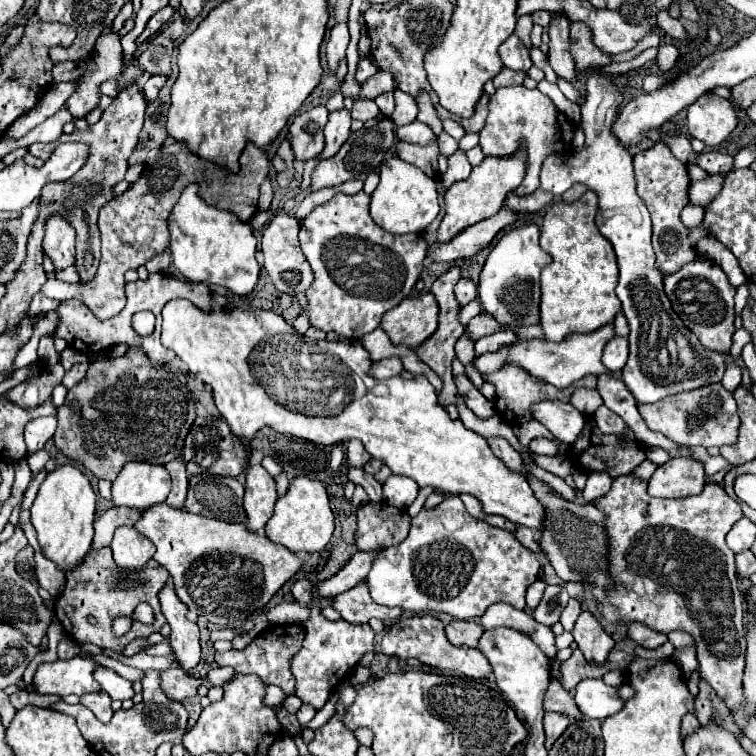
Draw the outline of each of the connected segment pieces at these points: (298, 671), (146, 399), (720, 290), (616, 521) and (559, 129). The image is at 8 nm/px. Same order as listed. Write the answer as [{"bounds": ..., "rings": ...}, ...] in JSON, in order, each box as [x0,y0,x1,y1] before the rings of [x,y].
[{"bounds":[292,579,374,711],"rings":[[[298,579],[294,581],[292,585],[292,595],[298,603],[302,605],[308,605],[312,611],[310,611],[310,619],[304,623],[304,629],[306,629],[306,639],[302,643],[302,649],[294,655],[292,659],[292,673],[296,677],[296,695],[312,705],[316,711],[324,707],[324,703],[328,701],[330,693],[334,689],[338,689],[348,677],[350,669],[354,665],[358,665],[360,657],[364,653],[370,653],[372,651],[372,643],[374,643],[374,631],[372,627],[366,623],[366,625],[352,625],[344,619],[340,619],[340,623],[334,623],[334,621],[328,621],[326,617],[320,615],[320,607],[318,603],[312,603],[312,583],[308,579]]]},{"bounds":[54,347,196,481],"rings":[[[132,347],[118,359],[94,361],[86,377],[68,391],[64,405],[58,409],[58,429],[54,433],[54,441],[66,457],[80,461],[96,477],[114,481],[120,469],[130,461],[164,465],[180,457],[180,449],[184,447],[184,439],[194,419],[196,411],[188,387],[178,377],[164,371],[164,367],[150,363],[140,347]]]},{"bounds":[664,259,736,355],"rings":[[[696,259],[684,265],[678,273],[664,277],[664,291],[672,301],[676,315],[700,339],[702,347],[722,355],[730,353],[734,327],[734,293],[736,287],[728,283],[726,273],[710,259]]]},{"bounds":[594,475,746,707],"rings":[[[620,475],[614,479],[608,495],[594,503],[606,515],[606,531],[610,537],[610,575],[614,579],[608,599],[598,607],[610,621],[640,621],[656,631],[670,633],[674,629],[686,631],[696,641],[696,657],[700,677],[716,691],[716,695],[728,705],[738,707],[742,703],[742,671],[744,671],[744,647],[746,631],[740,615],[740,599],[744,595],[738,589],[734,551],[726,545],[724,537],[742,517],[740,505],[726,495],[720,485],[706,485],[700,495],[684,499],[654,499],[646,493],[646,481],[634,475]]]},{"bounds":[480,87,574,195],"rings":[[[500,87],[490,97],[490,113],[486,119],[484,129],[480,131],[480,147],[486,155],[498,155],[506,157],[512,155],[520,141],[526,141],[528,149],[528,169],[522,185],[514,189],[516,195],[530,195],[540,187],[540,165],[550,153],[568,155],[570,153],[570,141],[572,141],[572,129],[574,125],[568,121],[564,113],[560,113],[554,103],[540,93],[538,89],[526,89],[526,87]]]}]

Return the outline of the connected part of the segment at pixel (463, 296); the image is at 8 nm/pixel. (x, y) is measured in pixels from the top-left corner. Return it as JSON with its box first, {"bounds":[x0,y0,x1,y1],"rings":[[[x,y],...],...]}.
{"bounds":[454,279,478,307],"rings":[[[460,279],[458,285],[456,285],[456,289],[454,289],[454,293],[456,293],[458,303],[464,307],[464,305],[468,305],[472,299],[478,297],[478,285],[476,285],[472,279]]]}

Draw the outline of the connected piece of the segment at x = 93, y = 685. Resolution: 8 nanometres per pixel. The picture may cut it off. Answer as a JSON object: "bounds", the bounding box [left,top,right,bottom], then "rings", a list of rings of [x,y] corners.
{"bounds":[32,657,100,697],"rings":[[[74,657],[68,661],[54,661],[54,663],[40,663],[32,681],[36,693],[54,693],[66,697],[70,693],[84,695],[98,691],[100,685],[92,679],[94,663],[90,659]]]}

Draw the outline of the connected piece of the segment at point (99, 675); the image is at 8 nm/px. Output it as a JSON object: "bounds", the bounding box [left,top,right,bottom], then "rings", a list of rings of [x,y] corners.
{"bounds":[94,663,134,699],"rings":[[[96,663],[96,673],[94,673],[94,679],[102,685],[102,689],[112,697],[112,699],[130,699],[134,697],[134,689],[132,689],[132,681],[120,677],[114,669],[110,667],[104,667],[100,663]]]}

